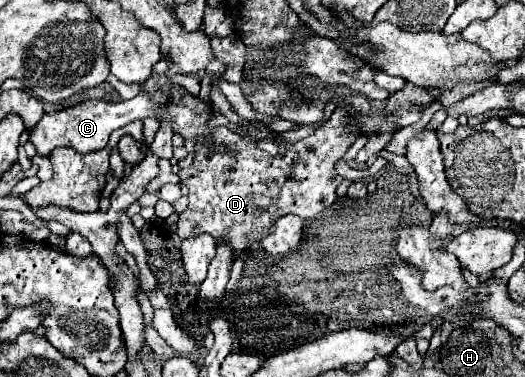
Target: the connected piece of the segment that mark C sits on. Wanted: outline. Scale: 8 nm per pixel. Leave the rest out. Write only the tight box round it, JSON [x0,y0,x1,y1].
[30,93,166,155]

